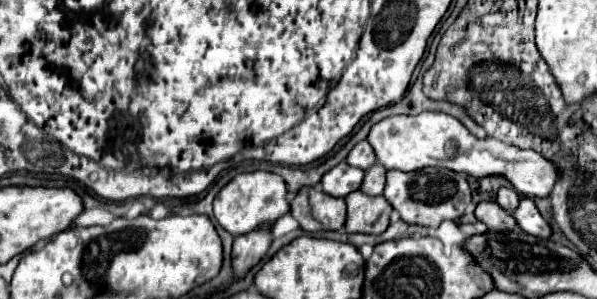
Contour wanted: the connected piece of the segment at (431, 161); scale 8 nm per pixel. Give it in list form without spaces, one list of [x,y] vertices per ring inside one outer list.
[[[446,113],[386,117],[372,125],[368,143],[374,147],[376,159],[386,169],[416,171],[422,167],[446,167],[474,177],[504,175],[512,183],[512,187],[526,197],[548,197],[560,175],[558,165],[546,161],[546,157],[542,157],[540,153],[506,145],[498,139],[476,139],[458,119]]]

